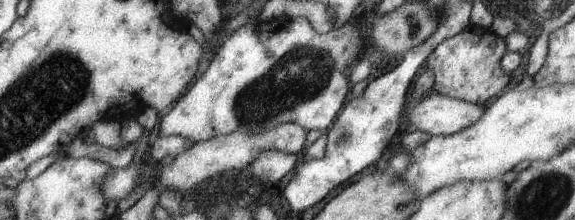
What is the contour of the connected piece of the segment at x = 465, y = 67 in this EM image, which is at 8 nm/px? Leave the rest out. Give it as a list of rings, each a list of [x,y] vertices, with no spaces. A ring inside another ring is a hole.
[[[467,25],[458,35],[445,39],[427,57],[427,68],[433,73],[433,88],[437,94],[463,100],[471,104],[483,104],[495,97],[509,83],[510,75],[499,65],[507,52],[503,38],[492,33],[489,28]]]

